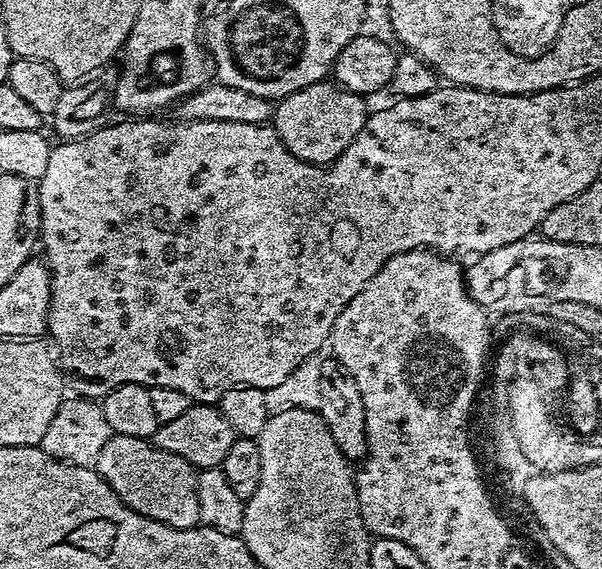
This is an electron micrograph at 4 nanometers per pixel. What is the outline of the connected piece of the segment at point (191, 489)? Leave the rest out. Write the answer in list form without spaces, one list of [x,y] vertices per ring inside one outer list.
[[[143,441],[138,445],[131,445],[128,451],[123,451],[115,460],[110,460],[111,468],[105,472],[105,478],[115,490],[115,495],[126,507],[136,511],[138,515],[143,515],[147,519],[152,519],[158,523],[169,525],[178,531],[193,531],[200,526],[203,519],[202,501],[199,496],[199,475],[196,468],[192,467],[189,461],[185,461],[181,456],[175,455],[172,451],[164,449],[162,446],[151,447],[150,442]]]

